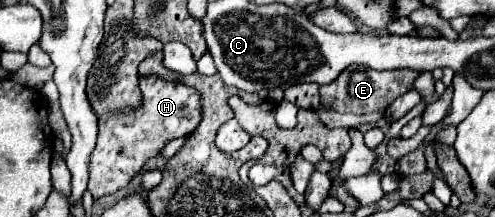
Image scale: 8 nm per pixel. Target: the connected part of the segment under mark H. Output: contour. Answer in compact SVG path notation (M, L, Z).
M138 75L138 85L142 93L140 107L118 115L108 113L98 119L98 143L90 153L88 163L88 191L94 199L124 189L146 161L158 155L168 141L190 135L202 121L202 101L194 87L164 81L156 75Z

